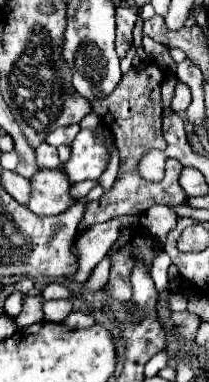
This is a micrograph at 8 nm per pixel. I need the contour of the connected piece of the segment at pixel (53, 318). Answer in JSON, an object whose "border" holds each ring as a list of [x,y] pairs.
{"border":[[[51,300],[43,306],[43,312],[45,312],[43,320],[61,324],[67,318],[67,314],[71,312],[71,302],[69,300]]]}

